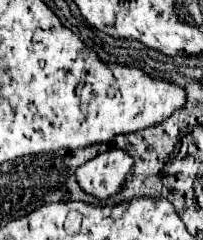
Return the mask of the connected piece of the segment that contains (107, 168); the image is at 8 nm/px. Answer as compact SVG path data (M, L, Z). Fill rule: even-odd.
M109 149L97 155L93 161L83 163L77 169L77 181L85 193L99 199L107 199L121 189L131 167L133 157L127 151Z

